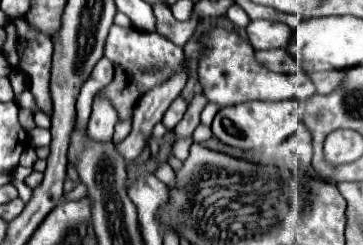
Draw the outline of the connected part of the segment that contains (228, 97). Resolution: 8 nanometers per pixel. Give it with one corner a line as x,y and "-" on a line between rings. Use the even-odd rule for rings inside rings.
214,28
202,38
204,52
198,66
200,84
204,88
204,94
210,102
216,102
218,106
232,106
248,100
308,100
316,94
316,88
312,86
312,80
306,72
296,74
276,74
260,66
254,58
254,48
240,40
240,36
232,30

